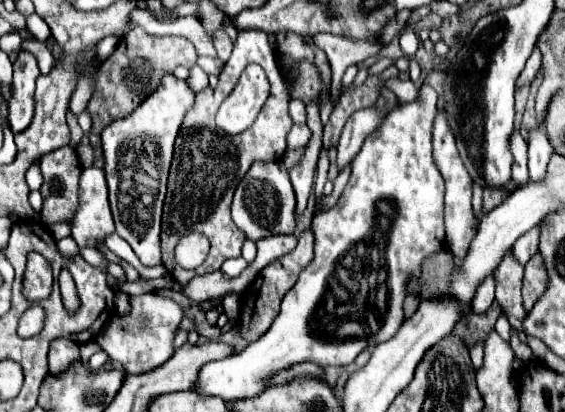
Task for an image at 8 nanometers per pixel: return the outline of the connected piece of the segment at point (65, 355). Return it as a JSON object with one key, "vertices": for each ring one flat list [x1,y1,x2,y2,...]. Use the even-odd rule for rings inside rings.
{"vertices":[[56,339,48,353,48,373,58,375,76,359,80,359,80,345,72,339]]}

